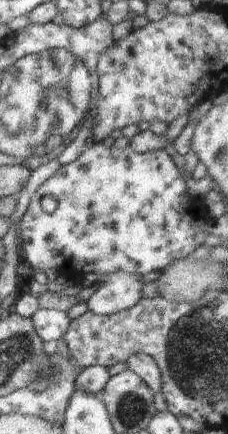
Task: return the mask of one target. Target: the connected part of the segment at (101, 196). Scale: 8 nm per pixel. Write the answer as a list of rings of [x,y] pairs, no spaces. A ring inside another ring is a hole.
[[[96,143],[87,146],[87,149],[81,152],[81,155],[76,157],[75,161],[69,162],[68,164],[63,163],[53,176],[39,185],[31,197],[27,211],[17,224],[17,228],[19,228],[19,236],[23,240],[23,253],[25,253],[23,261],[26,261],[31,267],[39,271],[44,272],[45,269],[56,269],[59,271],[63,265],[69,265],[69,267],[73,267],[73,269],[86,273],[90,271],[91,273],[101,273],[101,275],[103,275],[103,273],[124,271],[125,273],[143,275],[151,273],[151,271],[161,271],[161,269],[167,268],[174,261],[191,256],[195,249],[197,249],[209,235],[206,232],[206,227],[209,225],[210,220],[203,200],[195,199],[187,194],[185,180],[181,177],[179,169],[175,166],[167,150],[160,149],[153,150],[147,154],[138,154],[135,150],[132,150],[130,146],[124,149],[118,149],[114,145],[106,147],[101,143]],[[45,195],[51,195],[51,197],[57,200],[58,207],[53,213],[46,213],[41,208],[41,198],[45,197]]]

